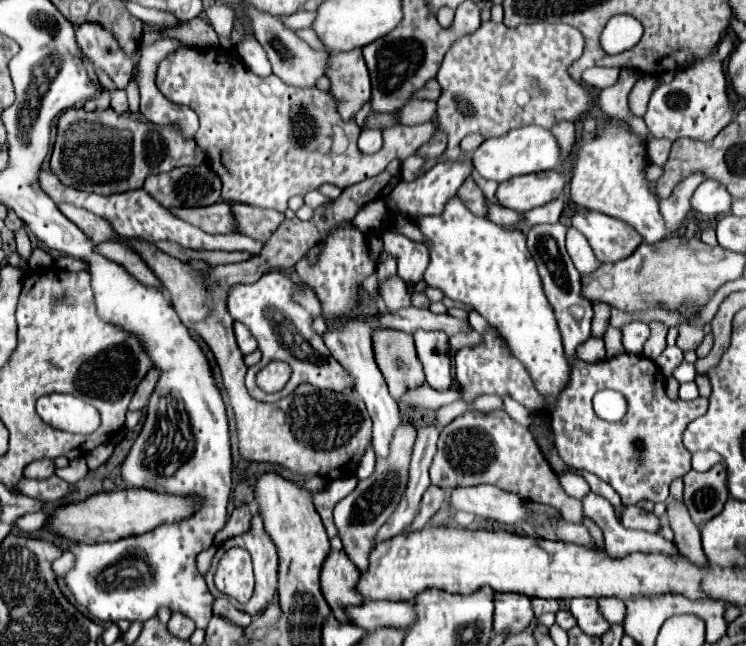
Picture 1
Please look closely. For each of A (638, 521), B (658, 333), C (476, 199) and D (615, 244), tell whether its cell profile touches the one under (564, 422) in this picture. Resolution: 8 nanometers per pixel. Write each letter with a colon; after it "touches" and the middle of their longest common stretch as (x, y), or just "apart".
A: touches (630, 504)
B: touches (648, 357)
C: apart
D: apart

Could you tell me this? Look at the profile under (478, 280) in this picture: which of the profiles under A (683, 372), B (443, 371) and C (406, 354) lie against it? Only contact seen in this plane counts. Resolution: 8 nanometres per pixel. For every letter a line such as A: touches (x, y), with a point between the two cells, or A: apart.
A: apart
B: apart
C: apart

